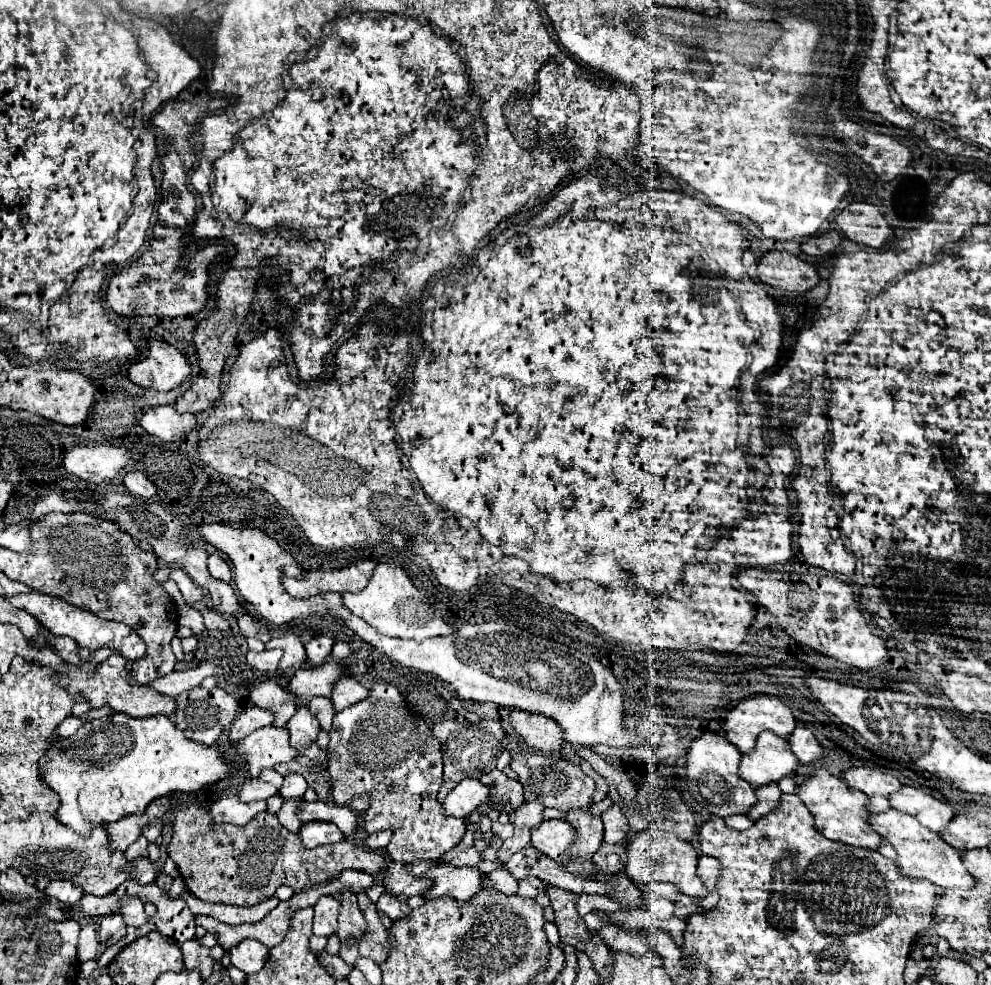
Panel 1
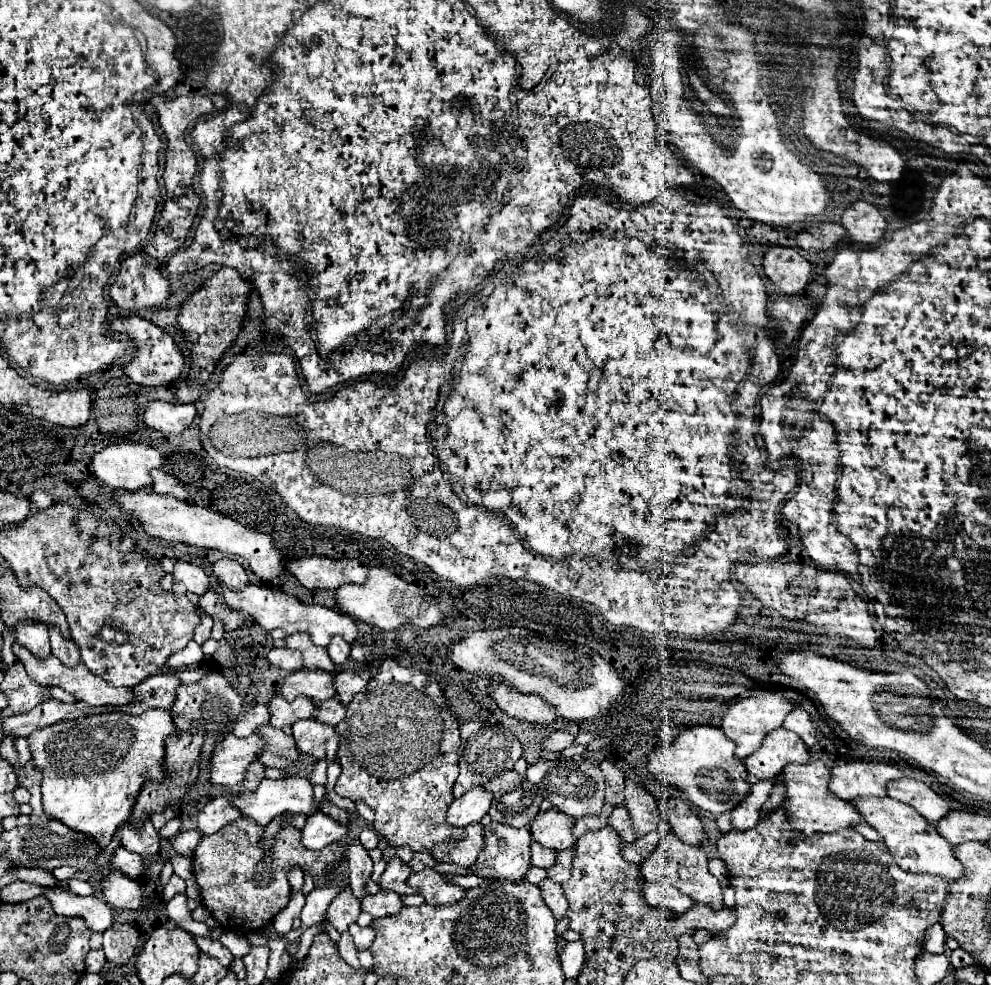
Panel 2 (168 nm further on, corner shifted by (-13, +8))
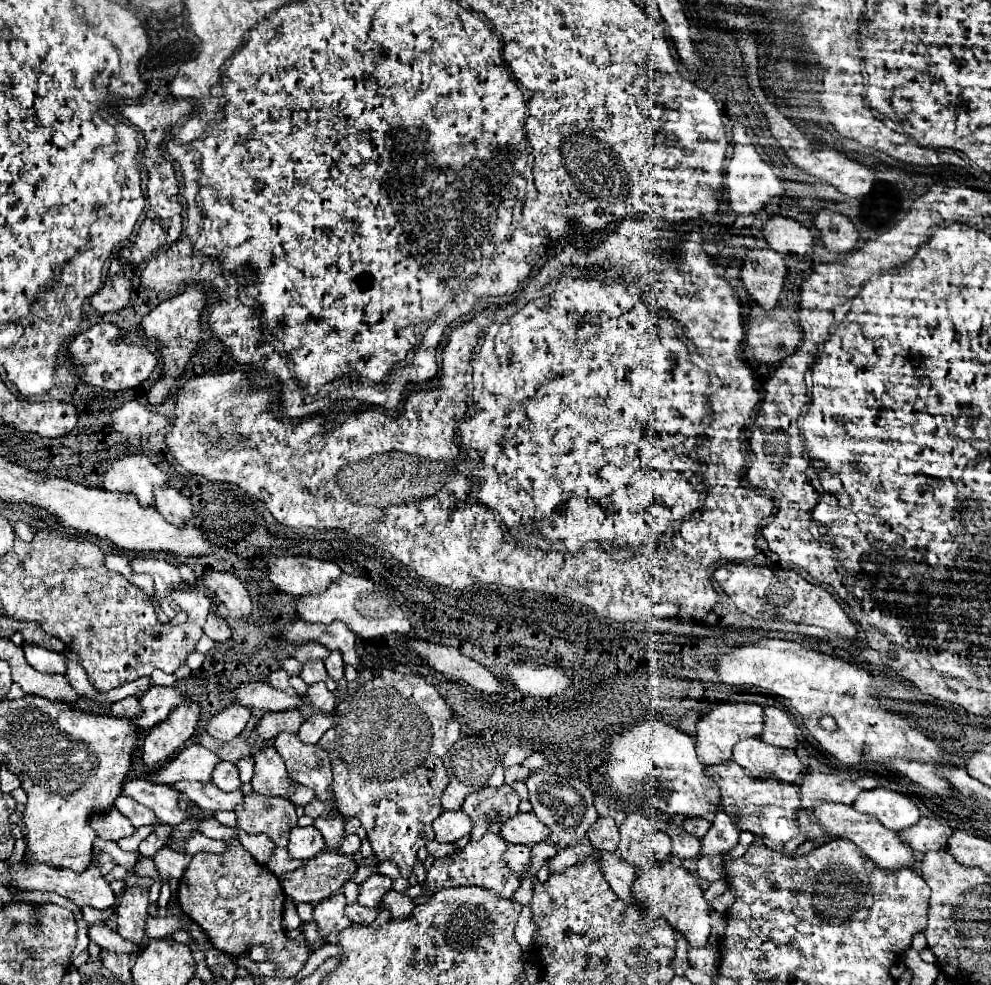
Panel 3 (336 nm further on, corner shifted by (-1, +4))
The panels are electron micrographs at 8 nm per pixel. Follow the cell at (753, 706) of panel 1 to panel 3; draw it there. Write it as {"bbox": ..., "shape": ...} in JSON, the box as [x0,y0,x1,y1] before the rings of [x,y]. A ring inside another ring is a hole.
{"bbox":[697,702,763,764],"shape":[[[723,702],[717,708],[713,708],[709,714],[701,716],[697,724],[697,754],[703,764],[719,764],[727,762],[731,758],[733,746],[749,736],[761,736],[763,730],[763,706],[751,704],[751,702]]]}

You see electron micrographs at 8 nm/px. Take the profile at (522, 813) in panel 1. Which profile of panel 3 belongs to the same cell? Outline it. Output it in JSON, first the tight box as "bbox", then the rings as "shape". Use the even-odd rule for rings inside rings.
{"bbox":[423,832,519,898],"shape":[[[487,832],[483,834],[481,840],[471,840],[465,848],[461,848],[461,852],[457,852],[455,858],[435,858],[427,872],[423,892],[433,894],[437,888],[441,890],[449,886],[483,886],[499,896],[511,898],[513,892],[519,888],[519,874],[511,872],[511,868],[503,864],[505,850],[507,850],[507,842],[499,834]]]}

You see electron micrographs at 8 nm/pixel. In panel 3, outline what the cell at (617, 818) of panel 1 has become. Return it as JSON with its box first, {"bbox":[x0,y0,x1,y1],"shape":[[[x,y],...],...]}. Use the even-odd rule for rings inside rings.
{"bbox":[587,818,619,852],"shape":[[[599,818],[589,830],[587,830],[587,838],[593,844],[593,848],[597,850],[607,850],[607,852],[615,852],[619,846],[619,830],[615,826],[615,820],[611,818]]]}

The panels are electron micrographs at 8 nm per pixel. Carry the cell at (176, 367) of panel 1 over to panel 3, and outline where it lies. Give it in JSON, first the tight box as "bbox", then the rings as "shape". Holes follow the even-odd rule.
{"bbox":[69,324,157,392],"shape":[[[95,324],[93,328],[81,332],[69,346],[69,354],[75,358],[77,364],[83,366],[79,372],[85,384],[105,388],[111,392],[139,388],[155,370],[157,358],[145,346],[139,344],[125,344],[121,338],[121,330],[115,324]]]}

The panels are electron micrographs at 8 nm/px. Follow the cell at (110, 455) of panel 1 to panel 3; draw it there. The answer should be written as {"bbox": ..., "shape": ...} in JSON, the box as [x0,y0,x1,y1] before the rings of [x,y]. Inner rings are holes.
{"bbox":[103,454,167,506],"shape":[[[125,454],[105,470],[103,474],[103,488],[109,492],[131,492],[139,498],[141,506],[153,504],[153,488],[163,486],[167,482],[167,476],[151,462],[147,454]]]}

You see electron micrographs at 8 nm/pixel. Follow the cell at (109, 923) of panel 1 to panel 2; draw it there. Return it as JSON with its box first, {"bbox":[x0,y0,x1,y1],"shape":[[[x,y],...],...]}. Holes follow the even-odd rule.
{"bbox":[103,922,139,966],"shape":[[[117,922],[103,934],[103,952],[115,966],[127,966],[139,946],[139,930],[133,924]]]}

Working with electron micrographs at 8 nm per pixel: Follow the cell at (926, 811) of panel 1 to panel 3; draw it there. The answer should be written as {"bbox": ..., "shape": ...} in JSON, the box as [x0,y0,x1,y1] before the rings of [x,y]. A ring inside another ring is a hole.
{"bbox":[853,786,921,832],"shape":[[[881,786],[861,792],[853,804],[859,812],[877,816],[881,824],[895,832],[911,828],[921,818],[921,810],[909,794],[887,790]]]}

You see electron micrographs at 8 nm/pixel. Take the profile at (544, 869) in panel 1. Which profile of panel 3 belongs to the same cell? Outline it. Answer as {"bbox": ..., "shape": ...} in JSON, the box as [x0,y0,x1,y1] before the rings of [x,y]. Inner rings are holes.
{"bbox":[505,844,531,874],"shape":[[[509,844],[507,852],[505,852],[505,862],[517,874],[525,874],[529,870],[529,866],[531,866],[531,850],[527,846]]]}

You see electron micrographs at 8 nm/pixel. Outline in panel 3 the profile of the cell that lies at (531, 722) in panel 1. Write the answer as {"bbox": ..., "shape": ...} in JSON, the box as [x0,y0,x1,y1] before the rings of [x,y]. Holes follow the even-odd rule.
{"bbox":[407,640,507,694],"shape":[[[409,640],[407,646],[415,650],[419,656],[423,656],[437,672],[445,676],[471,684],[473,688],[487,692],[487,694],[507,694],[503,684],[485,666],[481,666],[473,658],[463,656],[455,648],[431,644],[427,640]]]}

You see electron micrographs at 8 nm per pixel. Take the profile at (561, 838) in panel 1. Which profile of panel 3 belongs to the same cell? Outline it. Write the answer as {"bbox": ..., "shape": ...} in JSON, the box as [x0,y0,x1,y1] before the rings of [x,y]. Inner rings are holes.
{"bbox":[501,814,549,846],"shape":[[[517,814],[515,818],[507,820],[501,826],[501,836],[509,844],[523,844],[523,846],[535,846],[539,842],[545,842],[549,836],[549,828],[539,822],[535,814]]]}

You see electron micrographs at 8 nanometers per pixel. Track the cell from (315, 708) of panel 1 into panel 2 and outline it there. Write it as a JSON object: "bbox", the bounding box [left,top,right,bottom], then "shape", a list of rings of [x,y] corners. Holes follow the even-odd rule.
{"bbox":[315,698,345,726],"shape":[[[337,698],[321,702],[321,706],[317,708],[317,714],[315,714],[315,720],[323,722],[323,724],[331,724],[331,726],[337,726],[343,718],[345,718],[345,706],[339,704]]]}

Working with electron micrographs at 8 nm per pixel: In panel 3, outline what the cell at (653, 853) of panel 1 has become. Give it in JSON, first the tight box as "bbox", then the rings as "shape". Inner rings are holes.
{"bbox":[631,860,711,946],"shape":[[[671,860],[661,862],[657,868],[643,872],[635,878],[635,884],[631,888],[633,896],[643,900],[647,908],[639,908],[643,916],[657,918],[663,916],[673,930],[679,930],[691,946],[705,946],[709,932],[711,932],[711,916],[709,916],[709,904],[703,896],[703,890],[697,884],[697,878],[685,870],[683,866],[673,864]]]}

